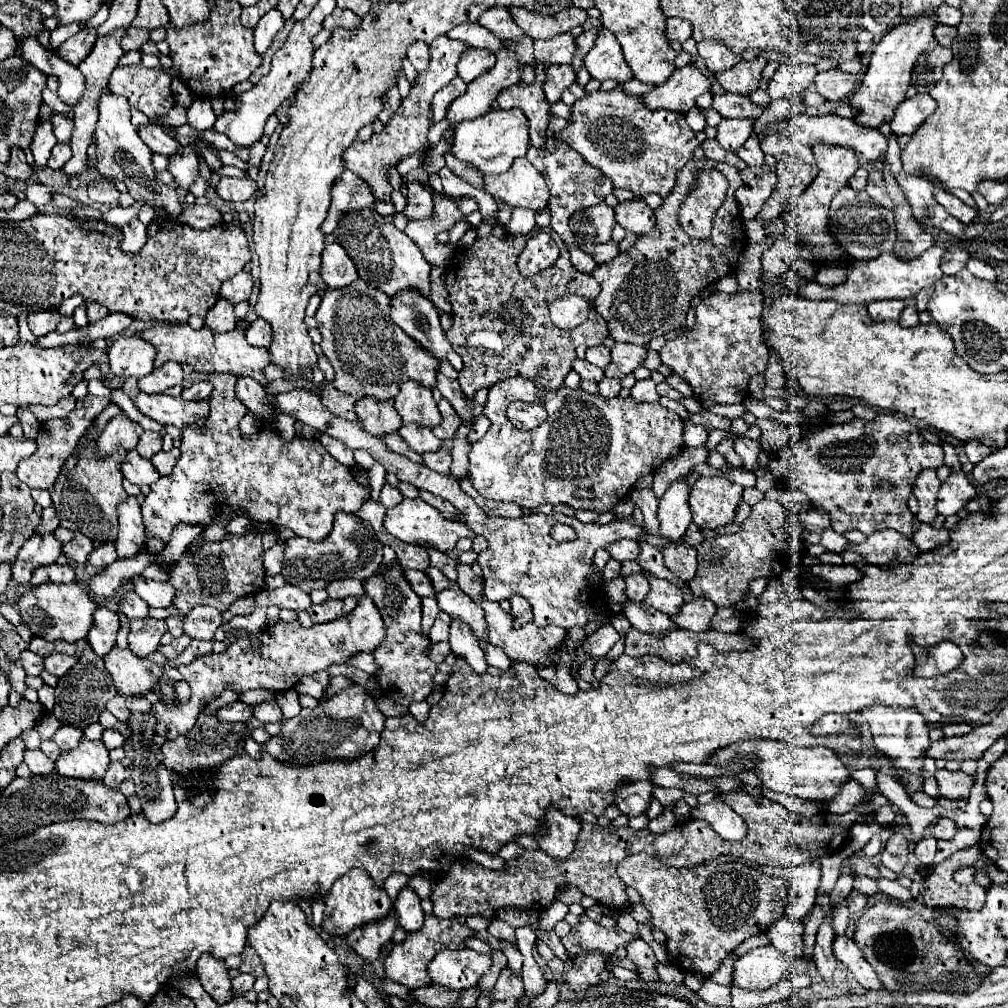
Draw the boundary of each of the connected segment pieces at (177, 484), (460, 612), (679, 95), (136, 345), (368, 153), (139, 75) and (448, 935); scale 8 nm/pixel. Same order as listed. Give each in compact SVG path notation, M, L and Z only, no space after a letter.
M212 373L208 375L208 381L214 385L210 395L210 413L208 423L204 427L196 427L196 423L188 423L188 427L182 429L182 445L180 445L180 459L174 467L174 471L166 477L160 477L156 483L150 485L150 493L146 495L142 503L142 519L146 527L146 541L140 553L148 551L148 539L160 539L164 545L168 545L170 535L174 527L182 525L200 525L208 527L212 525L220 513L222 507L230 507L232 517L238 515L238 511L246 511L246 517L250 521L258 521L270 526L276 531L277 527L288 527L298 537L304 539L324 539L332 531L332 521L338 511L344 513L356 513L364 499L370 497L370 487L362 487L352 479L352 473L348 467L332 459L318 439L306 439L296 435L292 441L284 441L280 433L272 427L260 427L250 437L242 435L238 421L246 415L246 407L236 397L236 375L232 373Z
M426 567L424 571L434 587L434 595L438 601L440 611L448 613L450 617L458 617L462 621L466 621L474 635L478 639L486 639L486 625L484 625L484 611L472 601L472 597L468 597L458 583L450 581L448 577L444 577L440 571L436 571L436 567Z
M684 65L676 69L670 79L644 95L648 109L670 109L686 113L696 105L696 97L710 91L710 79L696 67Z
M138 333L114 339L106 353L110 357L112 373L122 379L146 377L154 369L156 349L148 341L140 339Z
M446 35L436 37L430 43L430 65L428 71L418 73L416 81L412 83L412 89L408 93L408 97L402 97L402 103L398 107L398 111L394 113L394 117L386 123L386 127L380 133L374 133L368 141L360 141L356 139L352 143L352 147L348 147L344 151L344 167L350 169L352 173L360 175L360 179L366 179L364 183L368 183L368 187L374 193L374 199L378 201L390 201L390 193L392 193L392 185L388 181L388 169L396 167L402 159L428 149L428 129L432 123L432 97L436 91L440 91L442 87L446 87L452 77L456 77L456 63L460 59L460 55L464 53L466 45L460 41L452 41Z
M128 65L128 67L116 67L108 79L108 89L114 95L122 95L128 99L130 107L140 109L148 119L164 117L174 105L174 95L170 89L170 75L166 75L160 69L146 69L144 65Z
M430 915L430 923L426 917L426 925L422 931L408 935L402 943L394 945L394 949L390 951L390 955L384 961L384 969L386 969L386 977L394 983L402 983L410 989L416 987L428 987L432 985L432 979L428 979L428 963L434 959L434 955L442 949L460 949L466 947L466 939L474 937L476 933L472 929L468 929L466 925L458 923L456 919L440 919L436 915Z

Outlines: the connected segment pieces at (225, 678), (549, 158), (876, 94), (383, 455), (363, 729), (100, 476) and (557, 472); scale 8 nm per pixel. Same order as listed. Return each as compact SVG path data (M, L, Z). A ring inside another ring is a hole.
M364 595L354 611L336 621L312 625L306 629L298 621L284 623L278 619L274 625L266 625L262 631L254 633L254 637L260 639L260 649L254 649L248 637L236 637L236 641L228 645L226 653L200 655L192 663L180 665L178 669L190 685L192 697L178 709L158 703L156 733L164 735L166 739L186 735L196 725L196 719L206 703L220 697L224 689L232 689L236 693L244 693L250 689L266 689L274 693L292 689L304 675L328 669L330 665L342 665L356 653L372 653L386 637L386 631L380 613L376 611L376 605L372 603L372 599L368 599L368 595Z
M550 137L544 145L544 149L538 149L530 155L530 163L542 173L542 177L546 179L548 187L550 187L550 201L548 201L548 209L552 213L552 221L550 227L562 237L562 241L570 247L576 245L572 231L568 229L568 217L574 213L574 209L584 209L590 205L600 203L606 195L612 193L612 183L606 175L600 175L600 171L596 171L596 167L592 167L590 163L584 163L584 157L576 151L572 151L570 147L564 147L564 143L556 137Z
M920 15L918 19L900 23L890 33L882 35L882 39L874 45L864 81L858 87L858 91L850 97L850 105L856 107L856 111L860 111L860 115L854 121L856 125L878 129L882 123L892 119L894 109L906 99L906 91L910 87L910 73L912 73L916 57L922 51L934 49L938 45L932 35L934 25L936 25L936 15Z
M302 389L296 391L288 391L288 393L278 393L272 401L274 409L280 409L292 417L296 417L298 421L318 429L320 433L328 433L334 439L340 439L346 447L350 449L364 449L368 451L380 465L384 465L384 469L388 473L394 473L400 481L412 483L418 489L426 489L434 495L440 495L442 499L450 501L456 509L460 509L460 513L466 517L466 525L470 529L474 529L478 535L484 535L490 543L490 547L486 551L482 551L478 555L478 565L482 567L484 573L484 595L490 601L502 601L502 599L510 599L514 593L522 595L524 599L530 601L532 609L534 609L534 623L538 627L546 627L546 625L558 625L564 629L570 629L574 625L584 627L588 621L600 621L606 619L604 615L596 615L592 603L588 605L580 605L578 601L578 593L580 587L590 587L588 583L588 575L594 571L594 553L598 548L604 548L610 543L620 539L638 539L640 535L644 535L644 529L638 527L634 523L632 517L622 519L622 521L612 521L608 525L594 525L594 523L580 523L574 517L566 517L566 515L544 515L544 513L530 513L530 515L522 515L518 519L504 519L504 517L488 517L476 503L472 497L468 497L458 481L450 479L448 475L440 475L424 465L412 463L410 459L406 459L404 455L394 453L392 449L386 447L386 443L382 443L380 437L368 435L358 421L346 421L340 419L336 415L332 415L322 403L320 397L316 393L308 393ZM556 523L564 523L570 525L576 531L576 537L572 541L566 543L558 543L550 537L550 529Z
M352 683L330 699L320 701L316 709L302 709L296 717L282 723L282 733L272 737L268 745L256 743L248 733L244 737L244 751L254 759L260 759L260 751L268 751L272 757L292 765L312 765L328 759L354 759L378 747L380 733L386 717L376 707L370 693Z
M94 441L94 443L84 443L84 447L78 445L76 455L78 455L76 467L72 471L64 471L62 467L50 491L52 507L60 517L60 525L70 531L80 531L88 535L96 545L102 545L106 541L116 541L116 533L118 533L116 507L124 499L128 499L122 487L124 477L120 471L120 463L126 459L126 451L118 447L112 455L100 457L98 445Z
M510 377L490 387L488 401L484 405L484 415L492 421L492 425L488 433L480 441L476 441L470 449L468 477L474 489L484 499L512 501L528 509L534 509L542 503L550 503L550 505L564 503L574 509L608 513L614 509L618 501L630 495L630 491L636 487L640 477L656 471L664 461L676 457L686 447L682 437L684 421L674 411L664 409L660 403L636 403L630 397L604 399L600 395L590 395L582 389L566 389L566 387L560 387L558 391L540 393L540 389L530 379L522 379L522 377ZM540 395L546 401L548 419L532 431L518 431L516 427L512 427L510 419L506 417L506 407L518 399L536 403ZM578 487L592 489L594 499L590 501L576 499L574 491Z

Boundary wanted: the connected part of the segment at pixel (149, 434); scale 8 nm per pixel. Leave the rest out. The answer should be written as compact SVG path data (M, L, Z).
M144 431L136 449L144 459L152 459L152 455L156 455L162 449L162 435L154 431Z

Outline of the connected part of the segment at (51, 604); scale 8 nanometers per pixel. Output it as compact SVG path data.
M44 583L36 589L26 591L18 599L18 611L24 623L30 627L32 635L42 637L46 641L76 643L84 639L86 633L92 629L92 613L96 607L96 601L78 583L68 583L68 585Z

